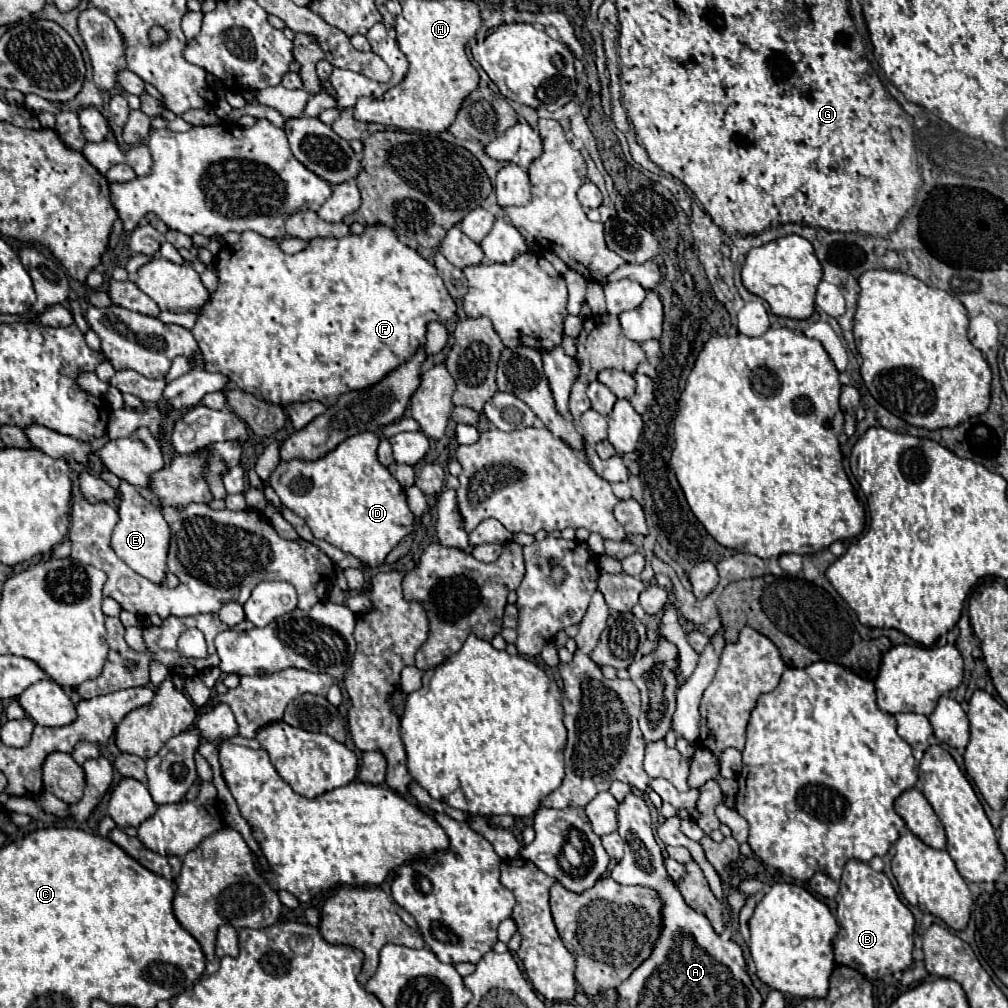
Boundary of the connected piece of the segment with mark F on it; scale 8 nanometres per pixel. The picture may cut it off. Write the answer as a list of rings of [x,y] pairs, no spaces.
[[[385,223],[367,225],[363,235],[347,235],[347,237],[341,237],[341,239],[311,239],[311,243],[295,255],[283,253],[275,239],[267,239],[267,237],[255,233],[255,231],[245,231],[245,233],[241,233],[241,239],[235,245],[223,245],[221,247],[213,267],[215,267],[217,277],[219,277],[219,287],[217,287],[215,295],[209,299],[209,303],[203,305],[199,319],[197,319],[195,327],[191,329],[193,337],[199,343],[201,353],[205,353],[205,371],[223,373],[239,389],[249,391],[253,395],[259,395],[265,401],[269,399],[275,405],[317,399],[325,407],[331,407],[337,401],[339,395],[343,395],[347,391],[371,387],[371,385],[379,383],[389,373],[389,369],[397,369],[399,365],[409,361],[417,353],[419,347],[425,347],[427,325],[431,321],[439,321],[439,323],[445,325],[449,319],[455,317],[455,301],[447,293],[441,277],[435,271],[435,265],[429,263],[427,259],[423,259],[409,245],[401,243],[397,233],[393,231],[393,227],[389,227]]]

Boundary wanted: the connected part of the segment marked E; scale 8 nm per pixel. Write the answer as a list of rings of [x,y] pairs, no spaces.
[[[121,483],[121,503],[119,503],[119,523],[115,525],[111,547],[115,553],[139,575],[153,583],[163,583],[167,573],[167,549],[169,549],[169,525],[165,523],[159,507],[145,501],[137,489],[129,483]]]

